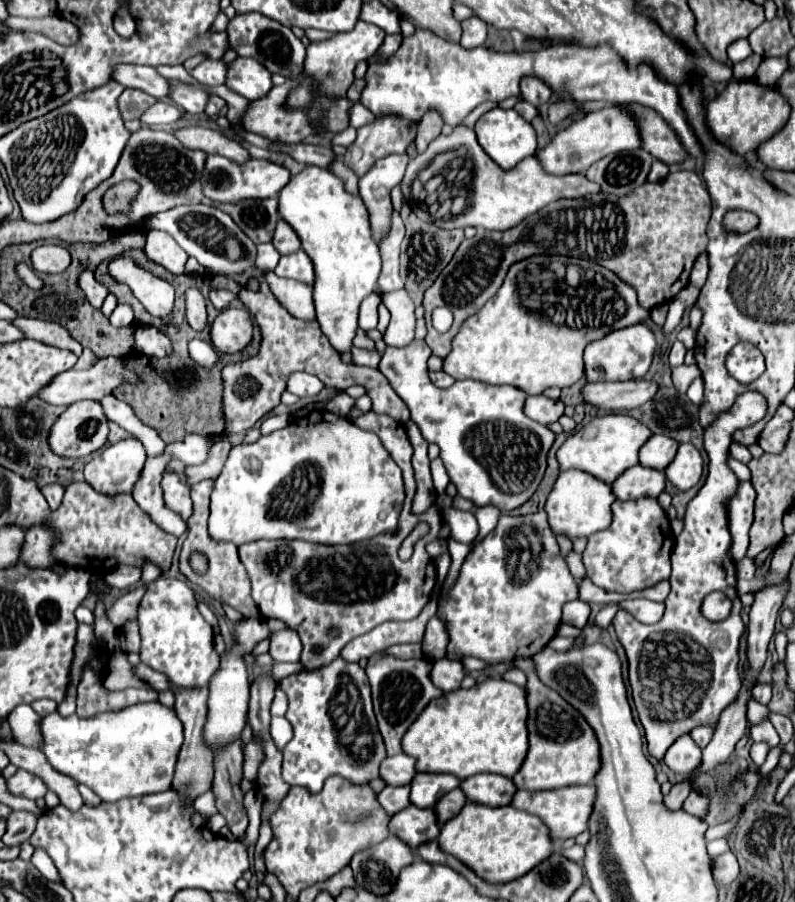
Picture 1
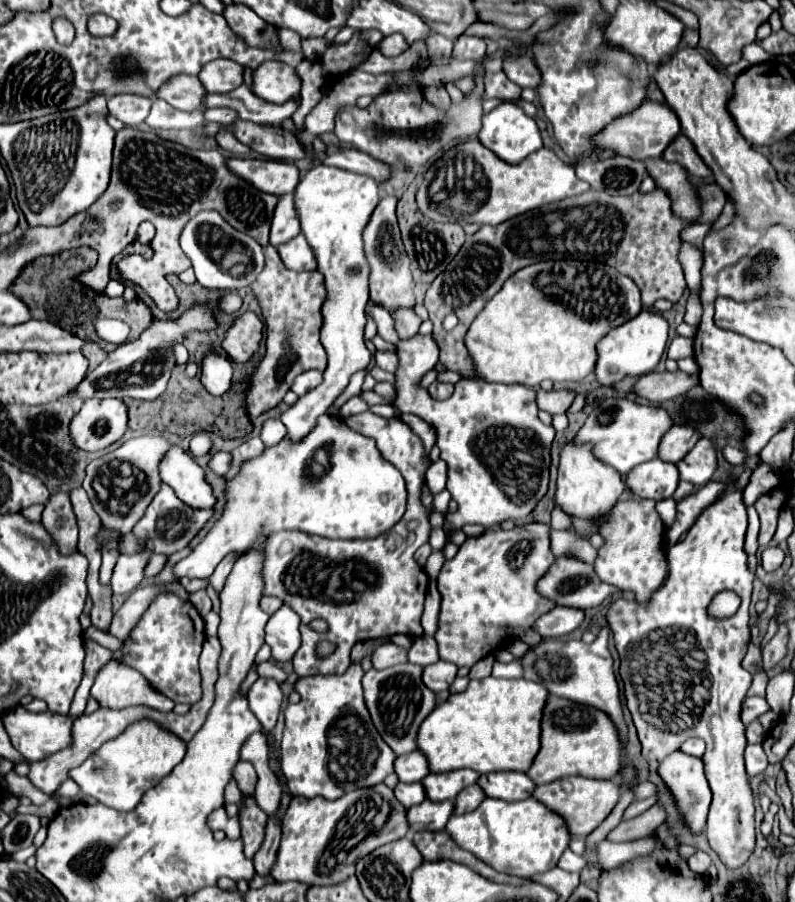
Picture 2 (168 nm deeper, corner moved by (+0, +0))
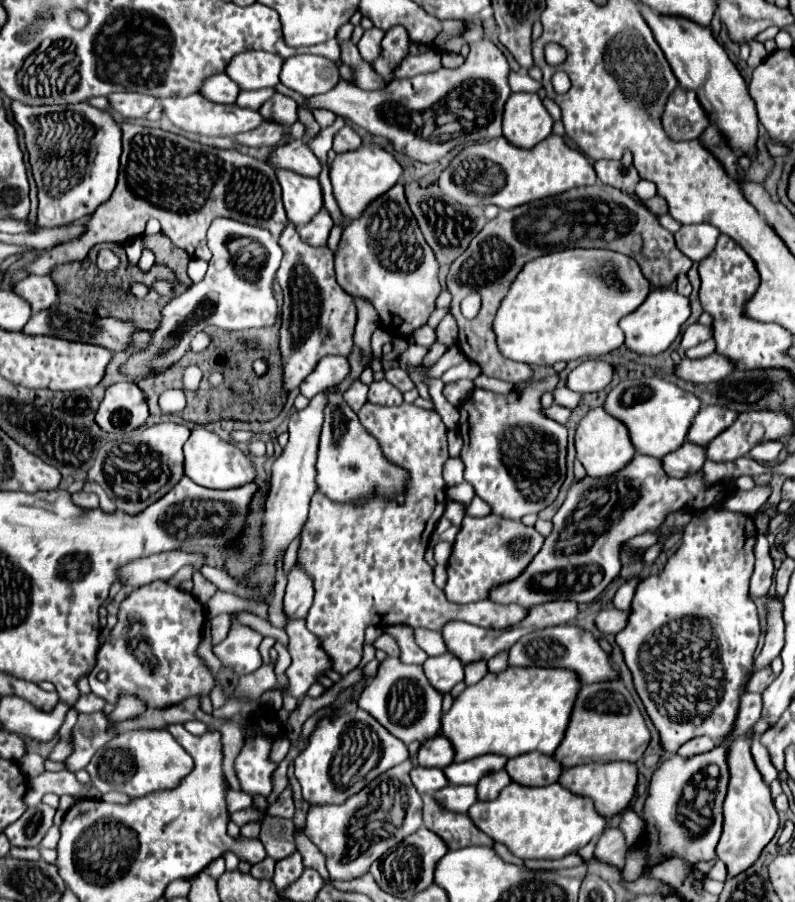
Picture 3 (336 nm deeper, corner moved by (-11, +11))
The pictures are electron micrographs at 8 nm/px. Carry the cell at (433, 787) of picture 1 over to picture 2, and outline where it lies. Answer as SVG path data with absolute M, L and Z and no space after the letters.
M469 769L461 771L449 771L447 773L429 773L421 783L425 787L425 795L429 801L445 801L445 799L455 799L457 791L461 787L469 787L477 781L477 773Z

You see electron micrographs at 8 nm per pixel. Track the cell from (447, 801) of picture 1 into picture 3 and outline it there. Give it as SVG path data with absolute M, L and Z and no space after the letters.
M506 770L500 772L492 772L488 776L484 776L484 780L480 780L478 788L478 800L494 800L502 788L506 788L510 784L510 776Z

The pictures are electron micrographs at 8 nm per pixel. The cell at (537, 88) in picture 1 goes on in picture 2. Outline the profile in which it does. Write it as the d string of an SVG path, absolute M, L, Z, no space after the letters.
M523 51L523 55L519 57L509 57L503 63L503 71L507 73L507 77L517 83L519 87L531 87L537 89L541 85L541 71L537 69L537 65L533 63L533 57Z

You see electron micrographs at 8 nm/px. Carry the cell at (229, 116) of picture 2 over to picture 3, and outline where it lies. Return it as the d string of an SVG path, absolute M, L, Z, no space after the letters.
M264 88L264 90L252 90L252 92L240 92L236 104L240 108L250 108L250 110L258 110L270 96L274 96L276 90L274 88Z

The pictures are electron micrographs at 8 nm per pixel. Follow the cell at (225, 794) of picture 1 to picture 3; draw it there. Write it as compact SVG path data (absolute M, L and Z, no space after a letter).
M264 822L260 832L260 842L264 844L272 860L284 860L296 852L294 822Z

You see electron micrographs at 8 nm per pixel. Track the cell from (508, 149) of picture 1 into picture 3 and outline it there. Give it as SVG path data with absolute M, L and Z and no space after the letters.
M514 92L504 106L504 138L518 148L534 148L552 132L552 116L538 94Z

